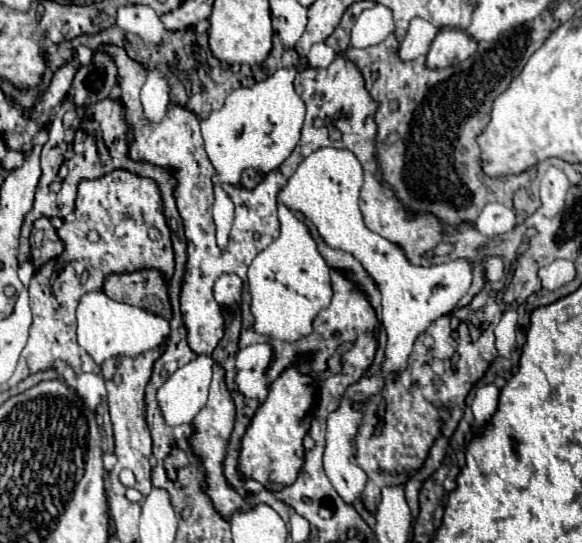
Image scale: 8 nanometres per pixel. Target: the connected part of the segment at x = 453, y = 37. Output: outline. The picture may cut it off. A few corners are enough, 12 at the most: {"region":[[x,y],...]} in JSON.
{"region":[[444,27],[426,55],[428,67],[466,61],[478,43]]}

